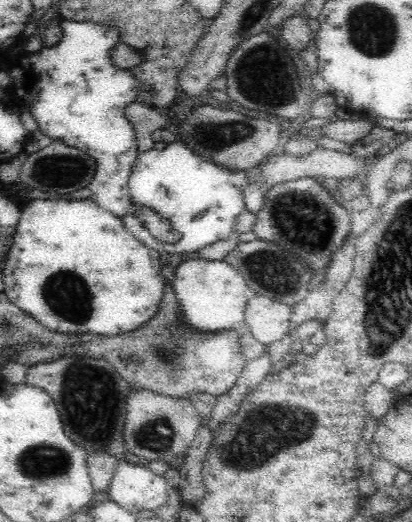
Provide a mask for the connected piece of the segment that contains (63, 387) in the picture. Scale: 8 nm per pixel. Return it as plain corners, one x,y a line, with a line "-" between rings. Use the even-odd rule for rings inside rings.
69,355
59,357
47,363
37,363
27,368
26,384
31,387
39,387
44,390
54,401
58,409
65,435
75,445
82,447
88,453
109,453
115,455
117,459
123,459
127,449
123,445
123,427
125,427
125,415
127,415
127,399
129,398
129,385
120,373
105,360
85,356

